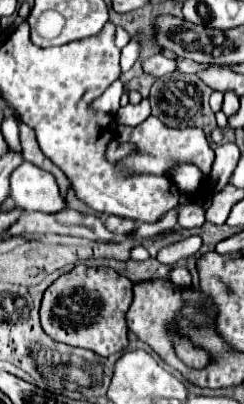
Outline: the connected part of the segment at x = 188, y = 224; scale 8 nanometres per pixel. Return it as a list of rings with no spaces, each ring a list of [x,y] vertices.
[[[190,203],[190,205],[180,207],[180,217],[178,217],[180,227],[192,229],[192,227],[200,227],[204,221],[206,221],[204,219],[204,211],[196,203]]]

